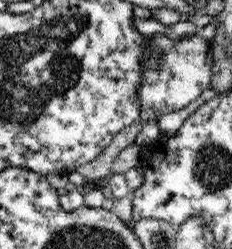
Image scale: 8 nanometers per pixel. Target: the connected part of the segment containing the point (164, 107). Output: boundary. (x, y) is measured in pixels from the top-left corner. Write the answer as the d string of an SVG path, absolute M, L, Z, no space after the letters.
M154 33L155 44L147 58L146 80L140 88L140 117L147 124L156 114L159 120L163 115L177 112L192 104L209 86L212 80L212 55L210 40L194 34L180 40L171 40L164 34Z

